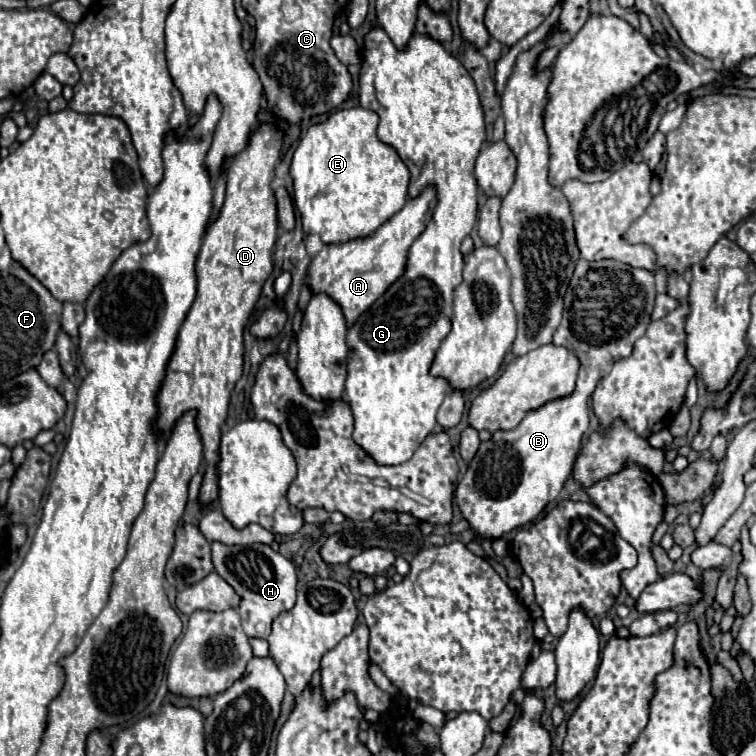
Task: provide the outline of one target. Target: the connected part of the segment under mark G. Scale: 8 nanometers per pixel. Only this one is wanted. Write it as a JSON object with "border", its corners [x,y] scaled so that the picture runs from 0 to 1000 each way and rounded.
{"border":[[[496,37],[483,48],[480,87],[475,95],[475,132],[478,140],[501,151],[499,180],[504,188],[520,193],[536,220],[544,228],[541,262],[552,262],[562,254],[565,243],[578,251],[578,270],[570,291],[554,315],[544,323],[538,336],[538,354],[533,365],[515,378],[515,384],[483,410],[475,423],[459,439],[459,505],[456,529],[464,537],[470,553],[467,582],[507,616],[525,616],[538,611],[557,585],[573,571],[578,542],[594,516],[591,503],[567,495],[575,463],[597,437],[599,421],[599,384],[612,373],[612,336],[610,320],[626,304],[631,294],[631,241],[626,235],[626,220],[636,190],[642,188],[639,143],[628,119],[628,108],[620,95],[602,79],[583,58],[554,48],[544,48],[538,66],[525,66],[515,48]]]}

